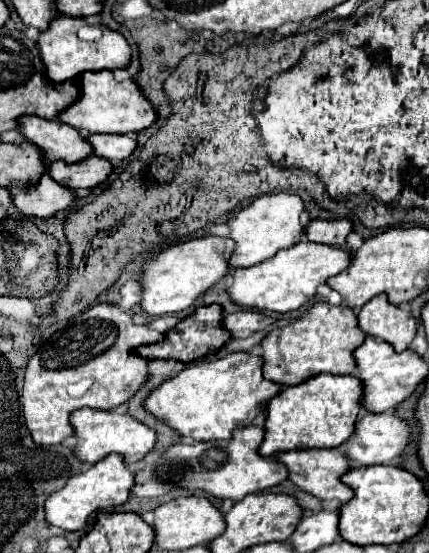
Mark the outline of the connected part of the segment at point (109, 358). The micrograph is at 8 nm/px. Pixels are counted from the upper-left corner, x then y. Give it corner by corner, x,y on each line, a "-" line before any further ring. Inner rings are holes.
97,303
95,307
79,313
67,327
55,331
47,341
41,343
37,353
31,357
25,373
23,415
33,441
43,447
61,445
63,441
73,437
69,415
75,409
115,409
121,403
127,403
135,395
135,391
141,389
141,383
149,379
149,359
137,355
137,347
157,343
161,339
165,339
165,333
153,331
147,325
133,323
133,315
113,303

